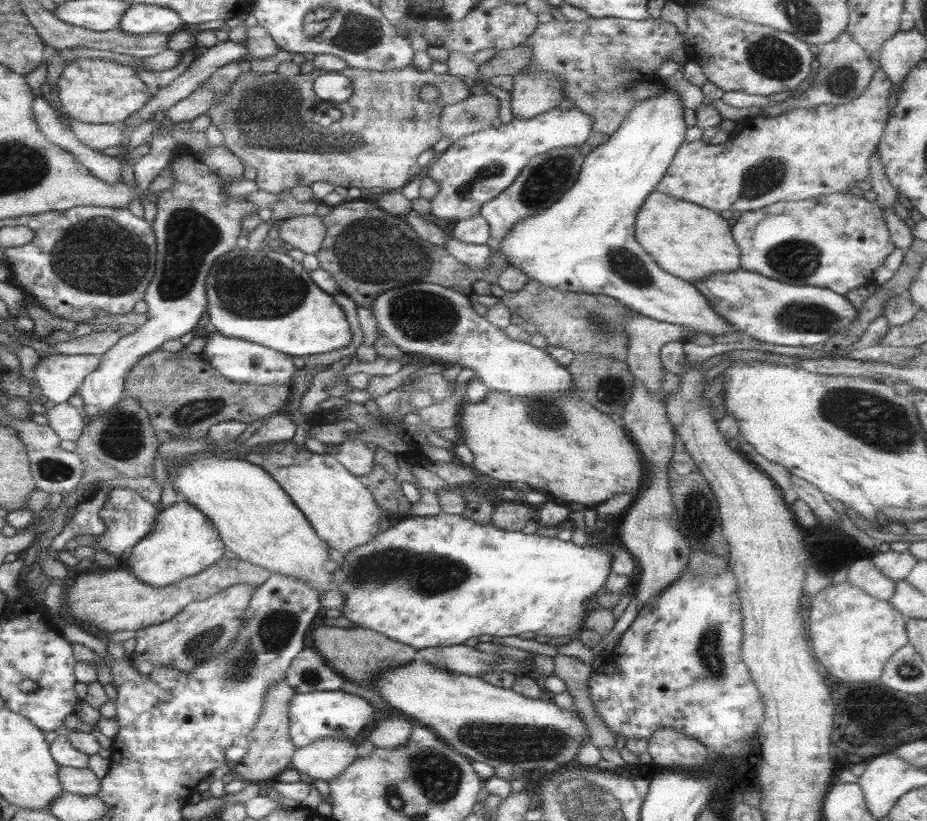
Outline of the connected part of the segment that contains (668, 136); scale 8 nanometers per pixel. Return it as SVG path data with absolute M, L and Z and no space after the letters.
M658 83L658 91L647 97L647 100L640 101L637 106L633 106L629 112L627 112L627 118L621 121L621 124L600 144L591 149L584 155L578 175L575 182L556 200L553 204L546 207L541 212L535 212L523 220L520 220L503 238L495 240L494 245L488 243L489 248L493 248L496 252L499 252L505 258L507 258L509 264L521 269L525 276L529 279L535 280L536 283L542 284L547 288L556 288L560 291L569 291L576 293L589 293L607 295L614 298L618 303L621 303L627 309L637 311L639 314L646 316L647 318L666 322L672 325L683 326L697 334L707 334L707 336L723 336L726 333L735 331L732 330L732 326L723 320L716 312L711 308L711 305L707 302L707 299L699 294L699 291L688 282L671 276L671 273L661 270L653 259L649 257L640 247L637 245L637 241L634 237L634 218L636 212L639 210L640 204L646 199L646 196L650 192L655 191L656 184L662 179L666 168L669 166L673 155L679 145L685 141L685 122L683 121L683 109L681 102L679 101L679 95L674 93L667 87L661 87Z

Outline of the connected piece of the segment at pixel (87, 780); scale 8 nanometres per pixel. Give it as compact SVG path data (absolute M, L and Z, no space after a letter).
M58 767L57 778L63 791L79 795L91 796L97 794L100 779L88 769L83 768Z

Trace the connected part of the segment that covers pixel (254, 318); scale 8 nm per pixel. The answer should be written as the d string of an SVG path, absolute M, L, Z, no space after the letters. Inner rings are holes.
M235 247L234 250L217 257L205 277L205 296L208 322L223 336L251 341L295 358L339 350L350 343L351 332L343 310L332 300L330 294L311 282L310 273L300 263L284 252Z

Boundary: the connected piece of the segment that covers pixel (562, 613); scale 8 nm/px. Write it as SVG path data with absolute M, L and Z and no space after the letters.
M440 513L436 516L425 518L411 518L397 522L385 532L374 536L374 539L344 555L344 561L332 571L333 587L344 596L345 605L341 610L343 618L347 618L357 627L369 629L391 640L399 641L419 650L421 648L446 647L464 643L467 638L477 637L480 634L492 636L494 640L501 636L517 636L521 632L535 632L538 639L561 638L561 636L576 637L583 629L582 622L588 615L586 609L587 600L594 599L595 594L603 591L607 576L611 574L610 554L584 545L583 547L561 541L557 537L543 537L535 534L522 534L521 532L506 532L490 525L476 524L474 521L462 518L461 515L449 515Z

